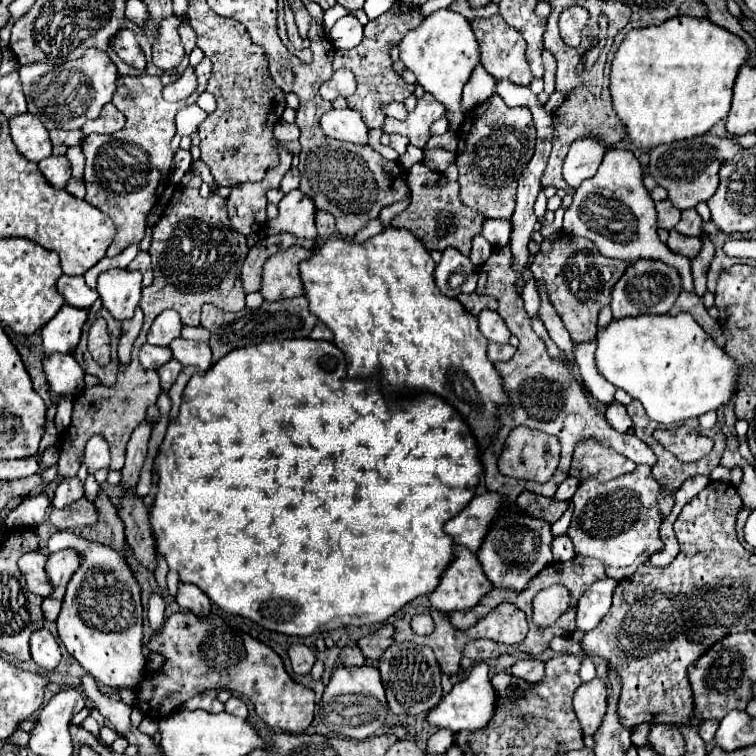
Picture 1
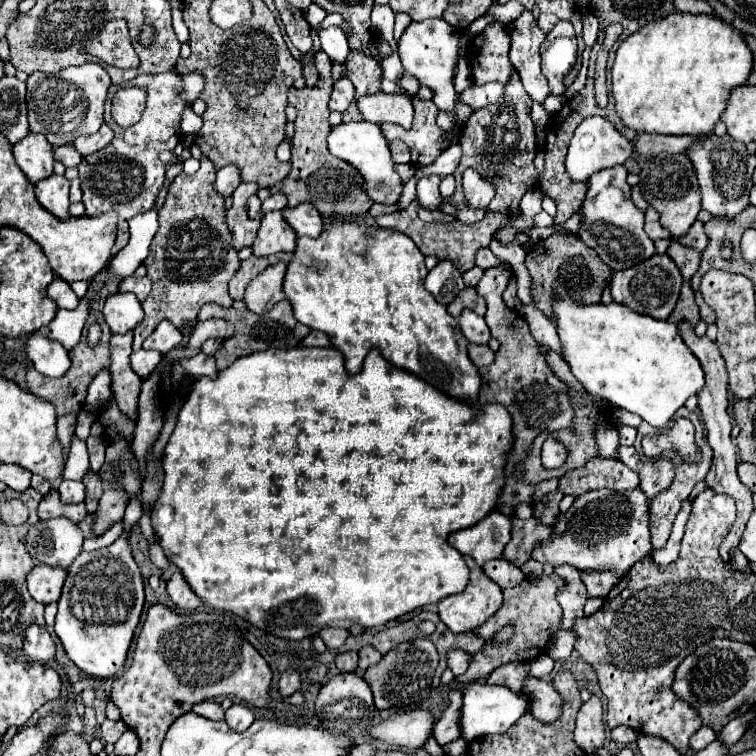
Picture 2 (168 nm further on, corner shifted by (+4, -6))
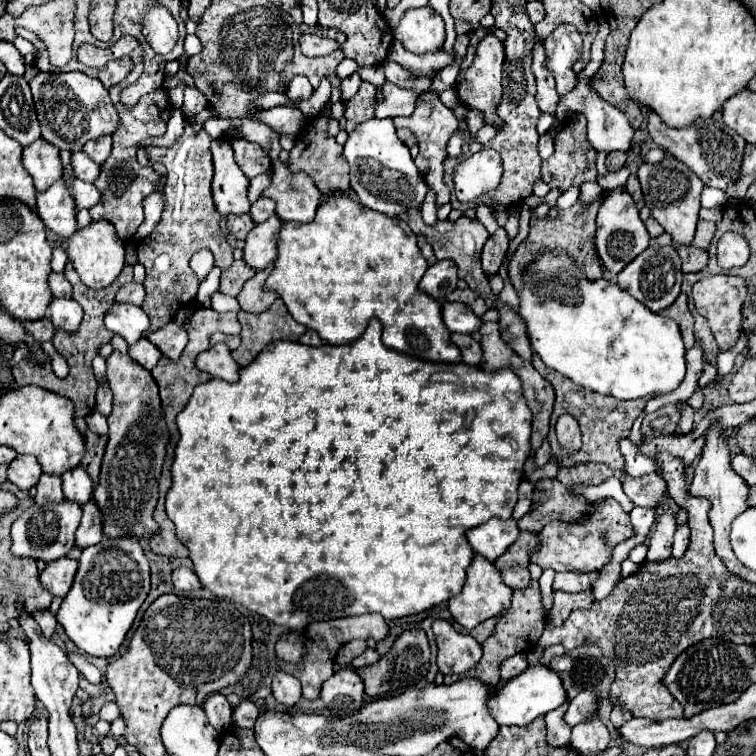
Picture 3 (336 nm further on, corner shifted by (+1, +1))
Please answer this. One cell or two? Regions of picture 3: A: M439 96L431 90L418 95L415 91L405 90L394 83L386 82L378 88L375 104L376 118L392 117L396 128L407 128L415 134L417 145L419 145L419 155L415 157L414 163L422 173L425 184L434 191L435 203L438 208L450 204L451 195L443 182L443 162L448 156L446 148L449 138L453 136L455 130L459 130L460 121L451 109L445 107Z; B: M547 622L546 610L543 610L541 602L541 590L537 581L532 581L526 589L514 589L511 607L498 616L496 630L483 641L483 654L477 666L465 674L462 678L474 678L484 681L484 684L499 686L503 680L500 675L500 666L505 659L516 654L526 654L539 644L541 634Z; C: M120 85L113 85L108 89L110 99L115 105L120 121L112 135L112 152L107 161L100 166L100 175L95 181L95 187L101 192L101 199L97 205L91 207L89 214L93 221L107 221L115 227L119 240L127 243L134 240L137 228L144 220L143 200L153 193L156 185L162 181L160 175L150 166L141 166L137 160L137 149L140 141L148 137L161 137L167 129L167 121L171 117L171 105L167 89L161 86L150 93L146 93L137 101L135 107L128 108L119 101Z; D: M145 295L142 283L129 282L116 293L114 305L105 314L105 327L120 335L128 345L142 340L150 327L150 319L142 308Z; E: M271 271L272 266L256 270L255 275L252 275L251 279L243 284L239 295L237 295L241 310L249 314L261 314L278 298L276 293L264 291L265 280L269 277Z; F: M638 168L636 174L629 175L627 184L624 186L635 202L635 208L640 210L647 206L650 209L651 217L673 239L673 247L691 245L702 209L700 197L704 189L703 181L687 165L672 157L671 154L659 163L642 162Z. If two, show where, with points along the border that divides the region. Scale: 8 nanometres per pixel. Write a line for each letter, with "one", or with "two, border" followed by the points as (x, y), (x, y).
A: two, border (418, 95), (415, 106), (410, 114), (398, 115), (393, 118)
B: one
C: one
D: two, border (114, 303), (128, 302), (141, 307)
E: one
F: two, border (636, 173), (640, 189), (645, 205)

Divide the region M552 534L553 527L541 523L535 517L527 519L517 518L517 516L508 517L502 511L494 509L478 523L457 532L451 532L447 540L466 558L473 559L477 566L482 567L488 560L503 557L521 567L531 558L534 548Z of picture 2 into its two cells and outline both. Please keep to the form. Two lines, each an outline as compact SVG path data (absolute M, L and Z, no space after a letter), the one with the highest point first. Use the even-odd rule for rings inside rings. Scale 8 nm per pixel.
M498 509L491 510L485 518L479 520L478 523L473 524L463 530L451 532L448 537L448 542L451 546L455 546L466 558L471 558L475 561L475 565L482 567L488 560L493 560L502 557L504 548L511 538L511 517L505 516L502 511Z
M511 517L511 538L502 557L521 567L531 558L531 552L553 534L553 527L541 523L535 517L522 519Z

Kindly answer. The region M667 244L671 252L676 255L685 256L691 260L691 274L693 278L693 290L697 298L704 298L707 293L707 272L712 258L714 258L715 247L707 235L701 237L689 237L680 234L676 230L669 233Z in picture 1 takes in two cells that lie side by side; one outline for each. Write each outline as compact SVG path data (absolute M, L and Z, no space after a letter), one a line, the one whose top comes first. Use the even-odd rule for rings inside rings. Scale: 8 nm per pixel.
M671 230L669 235L670 238L665 244L674 254L685 256L691 261L697 258L698 254L701 254L703 245L701 237L684 236L676 230Z
M701 235L702 239L702 251L698 254L697 258L691 261L691 274L693 278L693 290L697 298L704 298L704 294L707 293L707 272L712 258L714 258L715 247L713 242L707 235Z

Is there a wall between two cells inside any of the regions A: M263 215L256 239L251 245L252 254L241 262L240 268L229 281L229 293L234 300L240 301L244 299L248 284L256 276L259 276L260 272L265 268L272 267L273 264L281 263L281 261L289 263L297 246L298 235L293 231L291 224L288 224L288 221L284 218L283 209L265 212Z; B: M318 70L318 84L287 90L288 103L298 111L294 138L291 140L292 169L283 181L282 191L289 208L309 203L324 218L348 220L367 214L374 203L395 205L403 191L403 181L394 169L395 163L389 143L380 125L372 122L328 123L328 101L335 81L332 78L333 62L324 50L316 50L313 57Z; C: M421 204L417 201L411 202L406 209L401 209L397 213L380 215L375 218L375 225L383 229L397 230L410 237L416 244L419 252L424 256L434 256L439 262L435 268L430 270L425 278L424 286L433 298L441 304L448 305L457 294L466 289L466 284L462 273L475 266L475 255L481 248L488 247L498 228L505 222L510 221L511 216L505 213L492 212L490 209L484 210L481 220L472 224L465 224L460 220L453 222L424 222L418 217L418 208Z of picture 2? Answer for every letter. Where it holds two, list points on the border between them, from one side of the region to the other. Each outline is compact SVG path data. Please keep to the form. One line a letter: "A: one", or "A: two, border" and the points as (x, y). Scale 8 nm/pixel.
A: two, border (292, 252), (282, 250), (268, 255), (252, 254)
B: two, border (331, 126), (326, 137), (328, 150), (359, 172), (365, 192), (375, 202)
C: two, border (439, 260), (447, 258), (461, 273)

